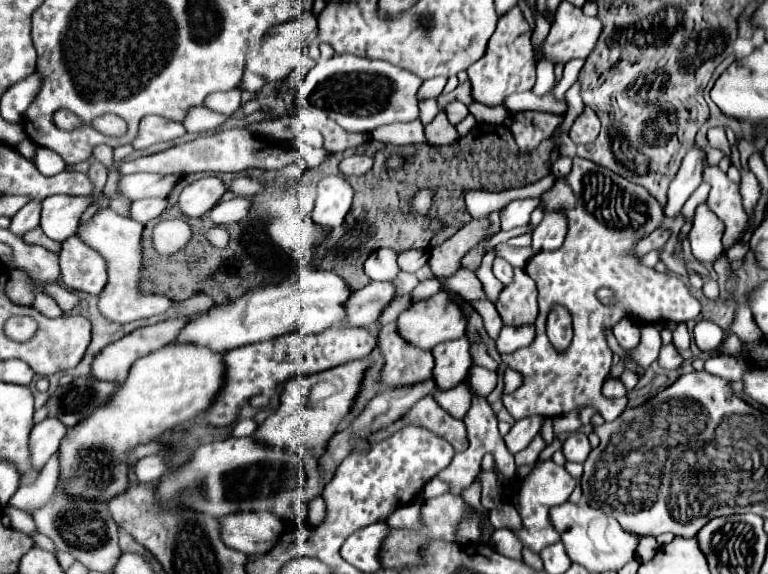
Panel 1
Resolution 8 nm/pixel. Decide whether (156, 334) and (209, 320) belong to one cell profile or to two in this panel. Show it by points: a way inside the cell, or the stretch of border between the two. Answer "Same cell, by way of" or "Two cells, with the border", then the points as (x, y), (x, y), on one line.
Two cells, with the border (173, 344), (176, 335), (179, 335), (179, 332), (186, 326), (186, 323), (188, 323), (189, 319)

